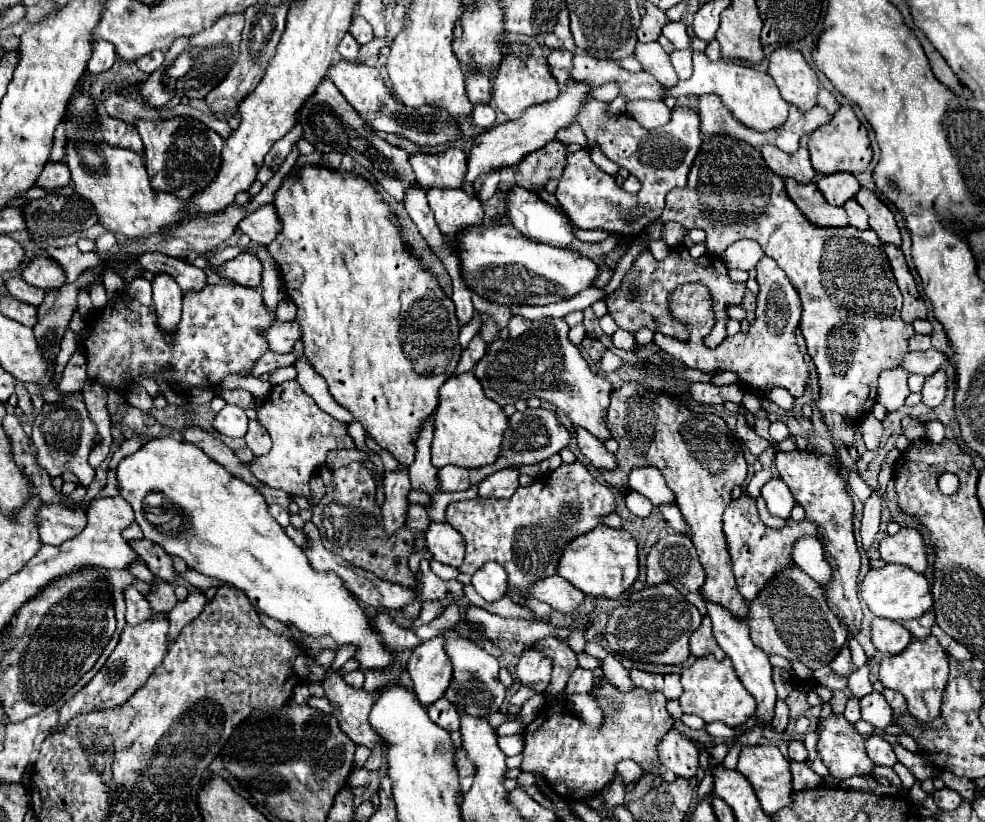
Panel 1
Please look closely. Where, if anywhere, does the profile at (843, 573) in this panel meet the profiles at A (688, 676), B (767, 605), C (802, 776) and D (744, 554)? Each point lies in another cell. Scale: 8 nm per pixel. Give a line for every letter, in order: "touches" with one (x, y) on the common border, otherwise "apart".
A: apart
B: touches (833, 612)
C: apart
D: touches (814, 525)

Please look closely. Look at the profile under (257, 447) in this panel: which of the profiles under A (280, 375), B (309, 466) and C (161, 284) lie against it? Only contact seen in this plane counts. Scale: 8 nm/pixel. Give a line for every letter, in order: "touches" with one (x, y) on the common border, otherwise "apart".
A: apart
B: touches (269, 437)
C: apart

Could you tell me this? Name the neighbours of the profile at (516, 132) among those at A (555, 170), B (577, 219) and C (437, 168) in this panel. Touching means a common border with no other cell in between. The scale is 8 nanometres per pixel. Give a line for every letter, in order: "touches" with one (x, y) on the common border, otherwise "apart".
A: touches (533, 151)
B: touches (581, 108)
C: touches (466, 171)

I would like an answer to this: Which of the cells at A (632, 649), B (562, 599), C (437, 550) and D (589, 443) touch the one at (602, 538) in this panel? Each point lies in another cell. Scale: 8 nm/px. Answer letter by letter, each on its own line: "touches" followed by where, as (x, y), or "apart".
A: touches (623, 592)
B: touches (571, 584)
C: apart
D: apart

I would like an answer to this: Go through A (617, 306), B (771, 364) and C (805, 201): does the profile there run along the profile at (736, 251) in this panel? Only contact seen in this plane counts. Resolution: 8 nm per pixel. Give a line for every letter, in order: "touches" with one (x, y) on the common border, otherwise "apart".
A: touches (724, 262)
B: touches (757, 263)
C: apart

